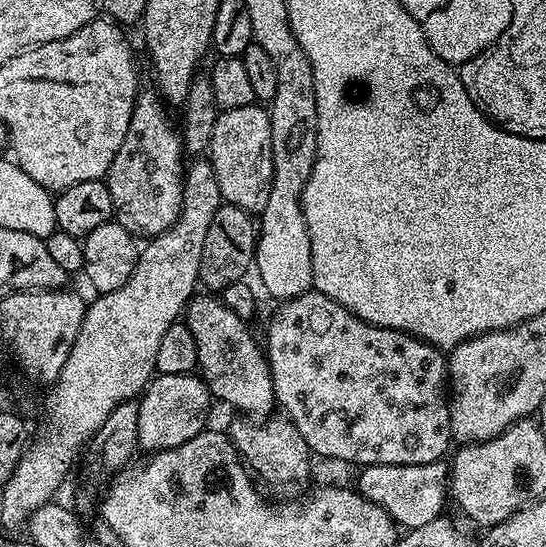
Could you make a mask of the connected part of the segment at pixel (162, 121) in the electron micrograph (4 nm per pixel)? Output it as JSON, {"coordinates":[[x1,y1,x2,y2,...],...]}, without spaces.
{"coordinates":[[138,90,137,100,131,113,131,125,127,125,127,137,123,137,123,145,119,145,119,153,115,153,115,161,111,161,107,182,115,222,123,225,135,237,152,237,171,229,181,212,183,205,183,187,185,185,186,164,183,160,183,144,181,132,175,119,169,116,170,108,156,90]]}

